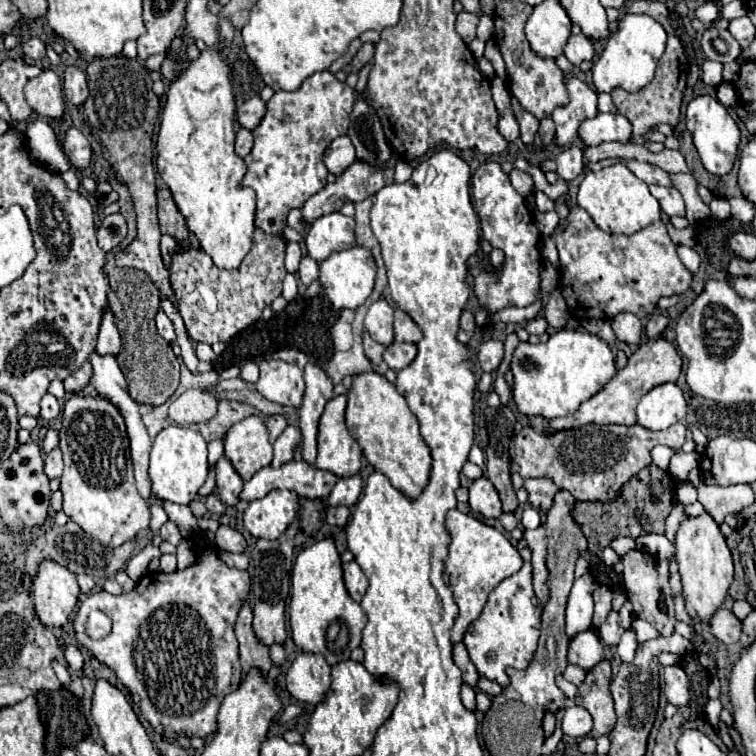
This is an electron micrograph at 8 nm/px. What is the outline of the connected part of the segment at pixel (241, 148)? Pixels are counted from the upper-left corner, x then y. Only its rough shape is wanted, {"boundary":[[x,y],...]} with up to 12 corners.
{"boundary":[[248,129],[236,133],[236,155],[246,157],[254,145]]}

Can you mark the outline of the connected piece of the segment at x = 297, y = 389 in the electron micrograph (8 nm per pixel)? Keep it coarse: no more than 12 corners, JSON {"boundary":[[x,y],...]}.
{"boundary":[[262,361],[256,389],[268,401],[300,407],[302,369]]}

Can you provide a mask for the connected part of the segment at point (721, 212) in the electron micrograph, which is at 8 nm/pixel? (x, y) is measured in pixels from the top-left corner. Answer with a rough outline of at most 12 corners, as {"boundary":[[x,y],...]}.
{"boundary":[[714,197],[710,203],[712,217],[726,221],[730,205],[724,197]]}

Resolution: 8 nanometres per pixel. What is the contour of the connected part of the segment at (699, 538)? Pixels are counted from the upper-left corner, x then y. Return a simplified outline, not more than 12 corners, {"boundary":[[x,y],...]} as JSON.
{"boundary":[[680,523],[674,545],[686,611],[710,623],[734,579],[718,523]]}

